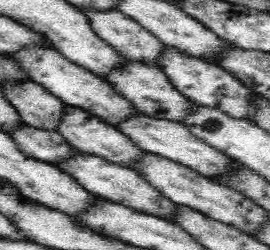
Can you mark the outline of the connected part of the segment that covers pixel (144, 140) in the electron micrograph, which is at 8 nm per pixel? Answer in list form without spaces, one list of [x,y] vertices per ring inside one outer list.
[[[137,115],[129,116],[127,120],[121,120],[115,128],[118,128],[121,133],[129,137],[144,152],[187,166],[215,182],[217,176],[223,176],[224,172],[227,172],[228,168],[231,168],[235,163],[230,157],[220,153],[213,146],[207,145],[207,142],[201,141],[187,127],[177,122],[150,118],[149,115]]]

